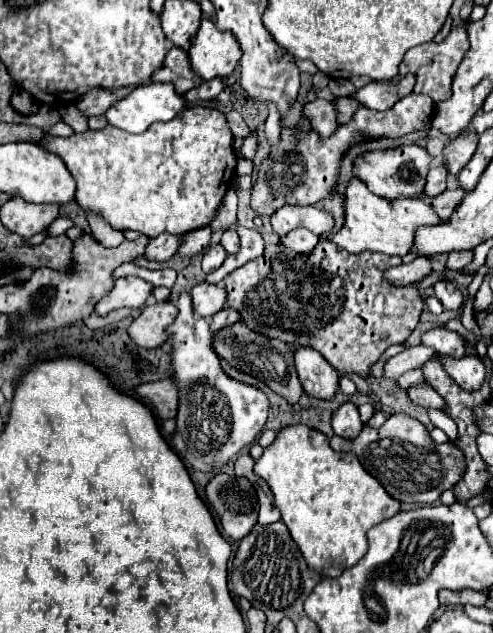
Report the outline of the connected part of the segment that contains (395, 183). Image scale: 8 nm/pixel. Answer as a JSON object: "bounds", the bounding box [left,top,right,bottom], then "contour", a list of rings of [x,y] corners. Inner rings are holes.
{"bounds":[355,146,433,200],"contour":[[[403,146],[387,152],[369,152],[355,160],[355,174],[367,184],[367,188],[387,200],[395,198],[421,198],[427,182],[429,164],[433,156],[421,146]]]}

